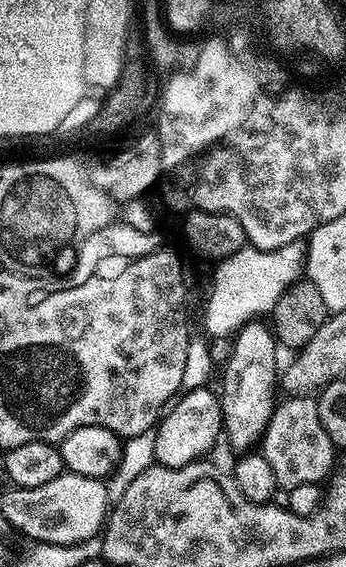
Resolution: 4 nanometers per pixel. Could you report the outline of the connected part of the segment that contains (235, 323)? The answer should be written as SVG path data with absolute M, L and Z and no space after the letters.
M306 240L288 242L276 250L262 252L258 248L244 247L227 260L217 261L214 281L204 296L206 334L233 337L249 320L273 313L274 303L292 285L303 279L306 266Z

